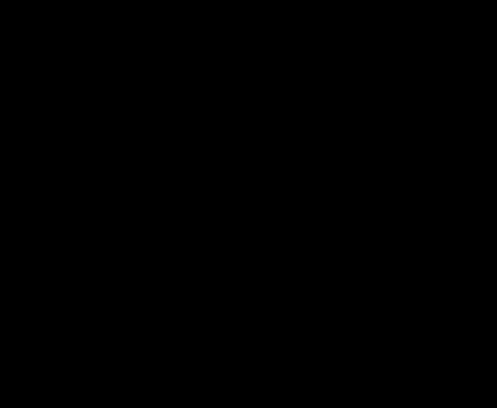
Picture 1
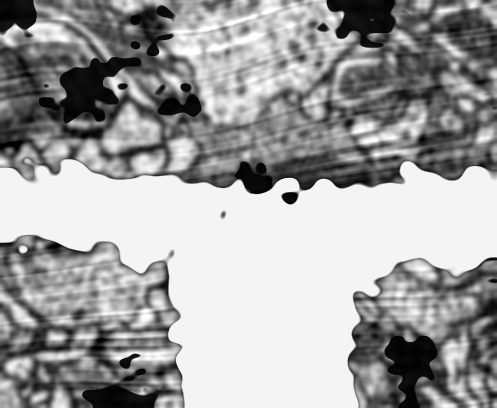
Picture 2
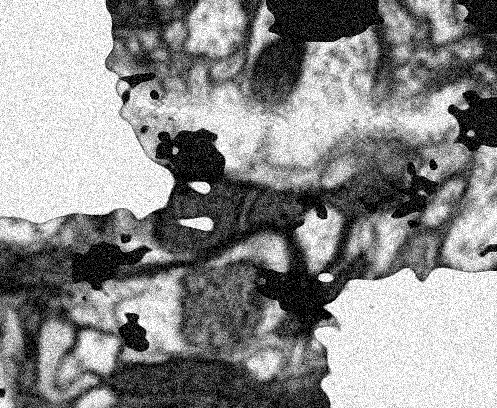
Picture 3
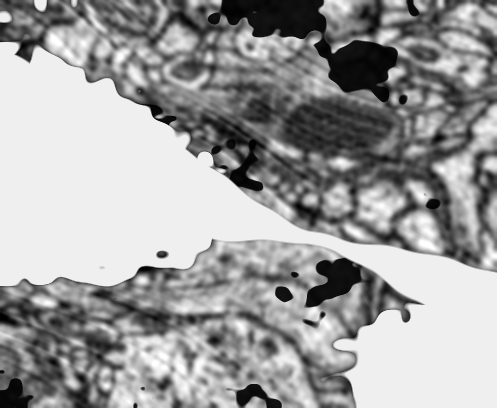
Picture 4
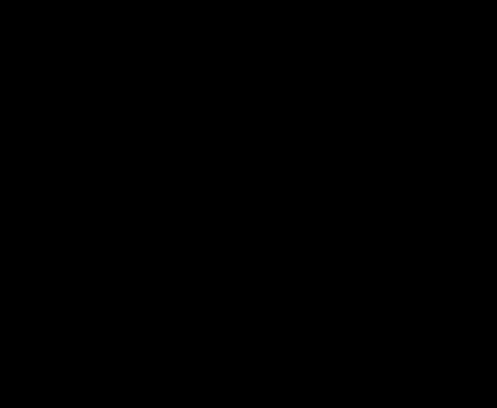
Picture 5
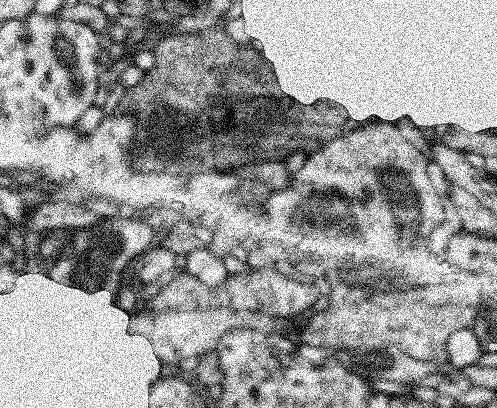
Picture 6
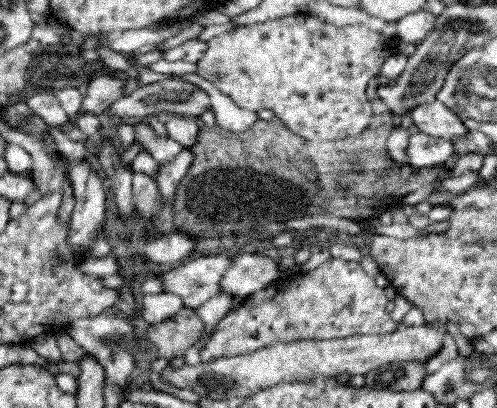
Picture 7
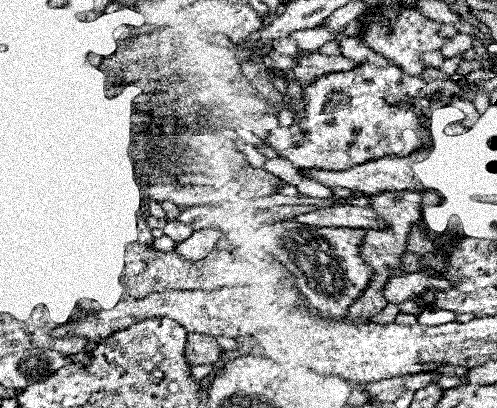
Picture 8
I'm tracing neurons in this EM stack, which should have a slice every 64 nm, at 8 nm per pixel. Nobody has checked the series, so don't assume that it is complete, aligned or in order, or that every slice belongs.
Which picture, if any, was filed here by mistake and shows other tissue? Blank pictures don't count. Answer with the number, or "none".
3

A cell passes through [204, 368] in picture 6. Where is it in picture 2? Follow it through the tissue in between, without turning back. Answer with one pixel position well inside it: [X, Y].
[372, 379]

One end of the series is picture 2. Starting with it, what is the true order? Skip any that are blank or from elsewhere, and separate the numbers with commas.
2, 7, 4, 8, 6

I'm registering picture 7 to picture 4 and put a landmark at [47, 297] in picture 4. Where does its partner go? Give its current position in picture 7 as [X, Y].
[494, 337]

